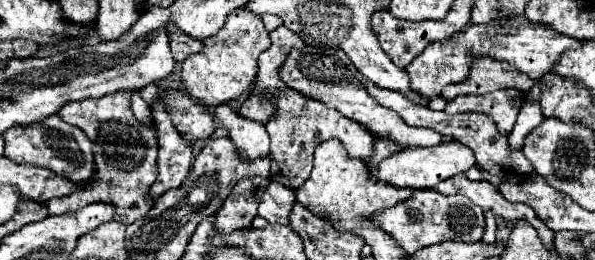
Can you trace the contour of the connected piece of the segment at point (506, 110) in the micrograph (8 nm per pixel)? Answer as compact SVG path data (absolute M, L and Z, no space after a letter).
M513 88L497 90L493 94L467 94L467 96L457 96L455 100L447 102L445 112L447 114L461 114L461 112L483 112L489 114L499 132L507 136L517 120L519 108L521 108L521 94Z

